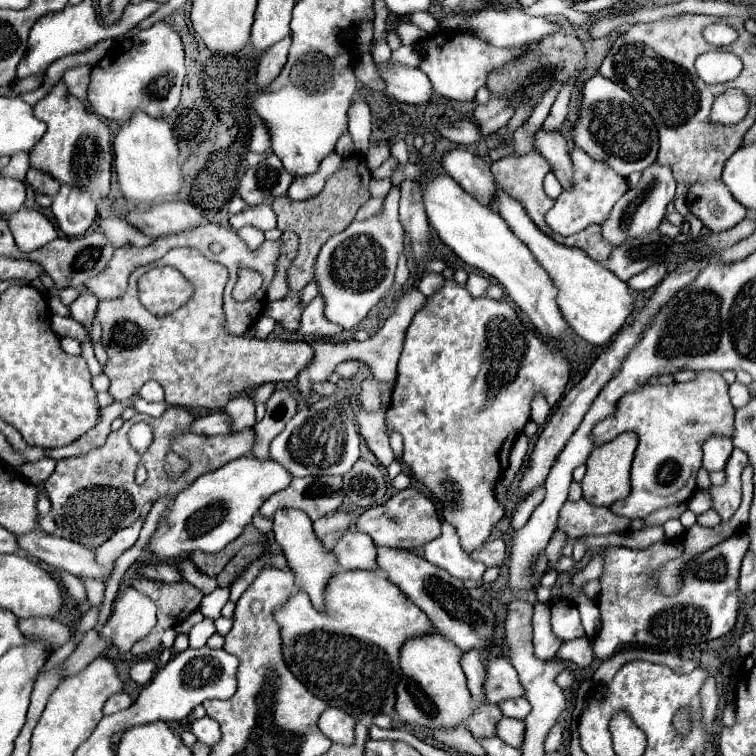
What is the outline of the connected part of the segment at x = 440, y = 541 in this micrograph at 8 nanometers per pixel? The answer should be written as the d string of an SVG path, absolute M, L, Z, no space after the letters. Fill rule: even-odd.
M447 522L443 524L443 534L431 540L429 544L425 544L425 560L447 570L451 576L459 580L481 582L483 572L485 572L485 564L471 560L463 552L455 528L449 526Z

